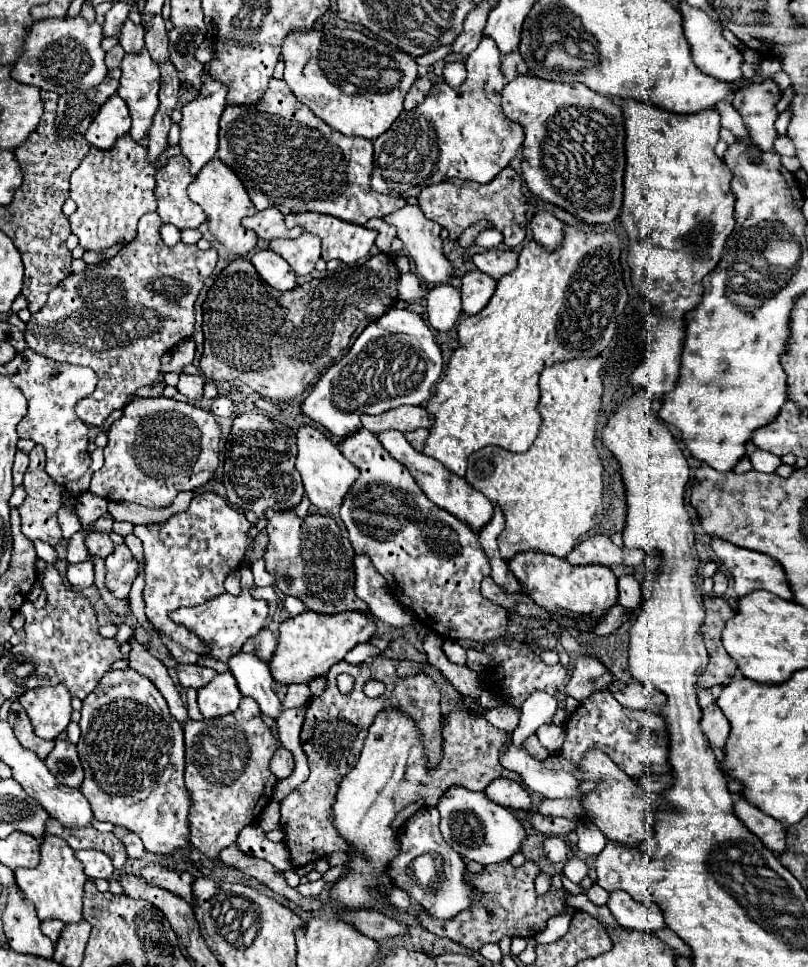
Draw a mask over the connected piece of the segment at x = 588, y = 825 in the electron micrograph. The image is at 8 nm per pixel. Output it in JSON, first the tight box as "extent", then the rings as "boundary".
{"extent":[575,820,607,854],"boundary":[[[581,820],[577,824],[575,832],[577,832],[577,838],[579,838],[577,840],[577,850],[583,852],[583,854],[599,854],[605,848],[605,844],[607,844],[605,836],[599,834],[601,830],[589,820],[587,822]]]}

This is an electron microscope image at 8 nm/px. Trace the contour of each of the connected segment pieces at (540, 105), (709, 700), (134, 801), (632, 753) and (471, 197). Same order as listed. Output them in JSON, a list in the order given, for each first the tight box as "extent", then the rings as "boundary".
[{"extent":[501,76,625,226],"boundary":[[[517,76],[515,80],[511,80],[503,92],[501,92],[501,108],[503,108],[503,114],[505,118],[521,124],[523,132],[525,132],[525,142],[523,142],[523,162],[521,162],[521,168],[523,168],[523,178],[529,186],[529,190],[539,196],[541,200],[545,202],[551,202],[563,210],[567,210],[569,214],[573,214],[575,218],[579,218],[581,222],[585,224],[591,224],[591,226],[603,226],[603,224],[609,224],[613,222],[617,216],[619,216],[619,210],[621,210],[621,200],[623,200],[623,170],[625,170],[625,120],[623,120],[623,112],[621,112],[621,106],[617,106],[615,102],[611,102],[609,98],[605,96],[599,96],[597,92],[589,90],[587,86],[583,84],[561,84],[561,82],[549,82],[549,80],[541,80],[541,78],[535,78],[535,76]]]},{"extent":[697,690,731,748],"boundary":[[[697,690],[697,696],[699,696],[699,706],[703,710],[703,718],[701,718],[703,734],[707,736],[711,746],[723,748],[731,726],[729,726],[727,718],[723,716],[721,708],[717,706],[717,700],[713,698],[713,694],[709,690]]]},{"extent":[77,668,189,854],"boundary":[[[127,668],[127,670],[113,670],[113,672],[107,672],[97,688],[83,700],[83,710],[81,710],[81,720],[79,720],[79,728],[81,728],[81,738],[77,742],[77,752],[79,752],[79,758],[81,758],[81,766],[85,770],[85,778],[83,778],[83,784],[81,784],[81,792],[83,796],[89,800],[91,804],[91,810],[93,810],[93,816],[101,822],[111,822],[115,826],[125,826],[127,830],[135,832],[141,840],[143,840],[143,846],[145,850],[149,852],[155,852],[155,854],[171,854],[183,846],[189,844],[189,822],[187,822],[187,812],[189,812],[189,794],[187,794],[187,788],[185,788],[185,782],[183,782],[183,770],[185,770],[185,744],[183,744],[183,726],[169,714],[169,708],[167,708],[167,702],[165,698],[161,696],[161,692],[153,686],[153,682],[149,682],[149,678],[145,678],[143,674],[139,674],[137,670],[133,668]]]},{"extent":[561,690,671,780],"boundary":[[[609,690],[589,696],[565,722],[565,742],[561,746],[561,754],[577,764],[591,748],[605,752],[633,780],[641,778],[645,772],[667,774],[671,770],[667,764],[669,738],[663,718],[653,712],[623,708]]]},{"extent":[419,168,527,248],"boundary":[[[505,168],[499,172],[489,184],[477,184],[469,180],[445,180],[441,184],[427,186],[419,194],[419,208],[423,214],[437,222],[441,228],[449,232],[451,240],[457,240],[465,228],[479,220],[489,220],[503,236],[505,246],[515,248],[525,240],[527,228],[527,198],[523,196],[523,180],[513,168]]]}]

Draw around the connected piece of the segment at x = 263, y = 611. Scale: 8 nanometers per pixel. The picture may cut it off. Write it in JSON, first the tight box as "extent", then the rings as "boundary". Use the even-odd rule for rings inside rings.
{"extent":[169,586,267,662],"boundary":[[[243,586],[241,596],[231,596],[231,594],[223,594],[217,596],[201,606],[191,606],[191,608],[177,608],[173,610],[173,614],[169,614],[169,618],[181,626],[185,626],[189,632],[197,634],[197,638],[201,638],[201,642],[205,640],[205,644],[209,646],[209,656],[225,662],[233,656],[241,652],[243,642],[249,636],[255,636],[267,618],[267,602],[265,600],[253,600],[249,594],[249,586]]]}

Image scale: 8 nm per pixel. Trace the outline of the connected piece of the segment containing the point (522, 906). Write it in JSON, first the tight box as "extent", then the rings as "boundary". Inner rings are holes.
{"extent":[417,862,567,950],"boundary":[[[509,862],[489,864],[483,866],[481,872],[465,874],[465,880],[471,882],[471,886],[477,892],[483,892],[485,898],[479,902],[473,902],[469,910],[463,910],[461,914],[449,918],[449,920],[437,920],[429,918],[423,910],[417,912],[417,922],[431,934],[437,934],[441,938],[449,938],[469,950],[479,950],[487,942],[499,942],[503,936],[517,936],[517,938],[531,938],[537,932],[541,932],[547,926],[547,920],[561,914],[565,910],[567,892],[563,888],[549,890],[543,896],[535,894],[533,880],[539,874],[539,866],[535,862],[525,862],[521,868],[511,866]],[[491,910],[491,914],[487,914]]]}

